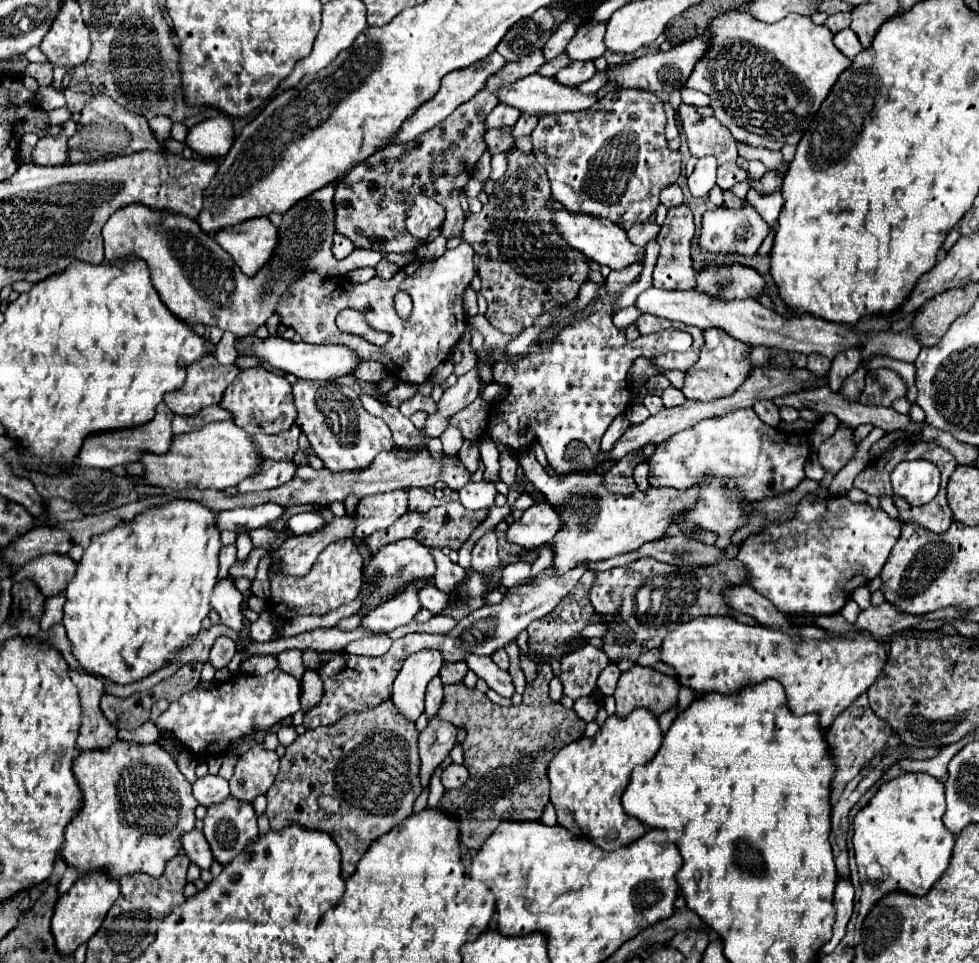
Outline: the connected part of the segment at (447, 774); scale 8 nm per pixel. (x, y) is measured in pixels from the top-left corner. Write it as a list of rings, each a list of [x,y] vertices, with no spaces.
[[[451,763],[441,775],[441,783],[445,789],[457,789],[467,781],[467,777],[469,777],[469,771],[465,767]]]

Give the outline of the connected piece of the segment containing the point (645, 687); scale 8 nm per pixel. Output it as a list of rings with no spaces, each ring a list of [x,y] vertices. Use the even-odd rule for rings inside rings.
[[[635,665],[631,671],[623,673],[617,683],[613,695],[617,701],[617,717],[627,717],[639,707],[645,707],[659,717],[677,705],[677,693],[679,683],[675,677],[657,673],[651,667]]]

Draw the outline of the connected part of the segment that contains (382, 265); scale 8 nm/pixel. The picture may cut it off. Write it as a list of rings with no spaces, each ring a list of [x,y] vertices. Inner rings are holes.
[[[381,259],[379,261],[379,265],[375,267],[375,271],[377,271],[377,277],[381,277],[381,279],[391,279],[395,273],[397,273],[397,265],[393,265],[393,263],[389,263],[387,259]]]

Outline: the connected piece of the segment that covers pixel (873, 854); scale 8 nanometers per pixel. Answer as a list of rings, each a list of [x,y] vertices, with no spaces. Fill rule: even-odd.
[[[905,773],[881,785],[869,805],[857,813],[853,845],[863,889],[857,927],[881,897],[893,891],[917,897],[927,895],[931,885],[943,875],[955,845],[955,837],[943,827],[943,813],[943,783],[927,773]]]

